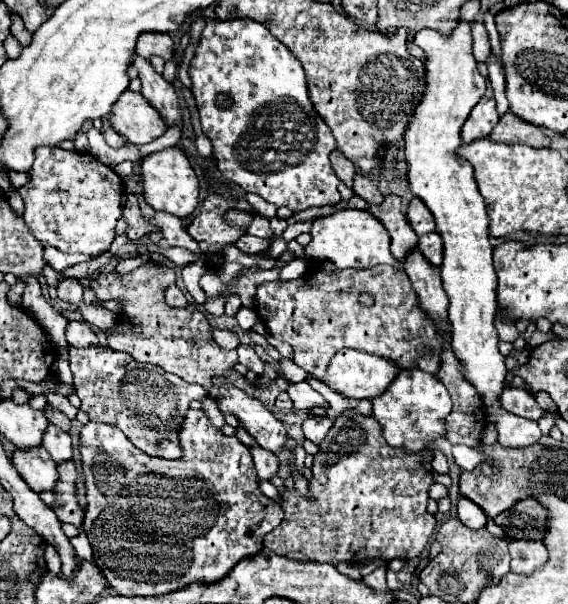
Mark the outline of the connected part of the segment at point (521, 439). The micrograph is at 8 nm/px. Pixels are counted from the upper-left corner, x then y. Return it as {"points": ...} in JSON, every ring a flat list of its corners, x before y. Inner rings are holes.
{"points":[[460,20,448,36,436,30,422,30,414,36,414,42,426,54,426,90,404,132,408,164,406,180,414,196,420,198,432,212,436,232,442,236,444,260,440,274,442,286,450,300,450,348,462,366,464,378,480,394,482,406,498,430,498,444,504,448,530,446,542,436,538,424,502,410,498,402,506,386,506,358,498,350,498,332,494,328,494,318,498,312,498,282,492,266,492,246,488,242,488,214,484,208,484,198,476,188,472,166,454,152,462,144,462,124,486,92,486,80,476,70,478,62,472,54,470,22]]}

